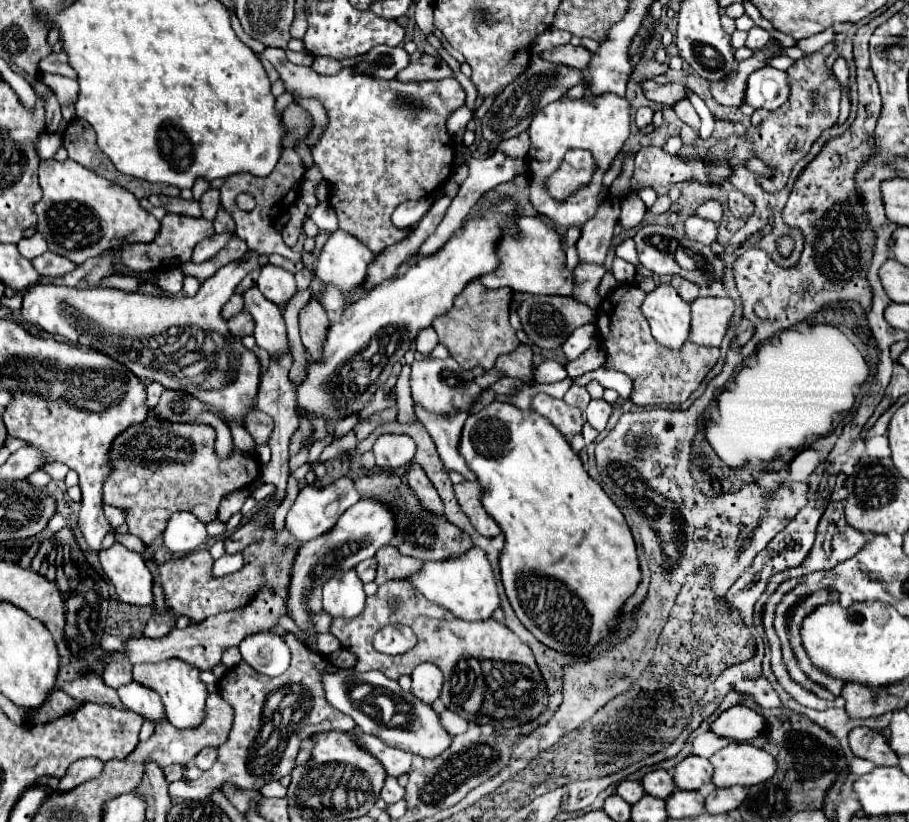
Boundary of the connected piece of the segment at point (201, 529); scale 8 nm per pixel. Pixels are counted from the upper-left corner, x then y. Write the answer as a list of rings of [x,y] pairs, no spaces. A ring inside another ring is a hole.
[[[175,512],[165,528],[165,546],[171,552],[193,552],[205,538],[205,524],[191,512]]]

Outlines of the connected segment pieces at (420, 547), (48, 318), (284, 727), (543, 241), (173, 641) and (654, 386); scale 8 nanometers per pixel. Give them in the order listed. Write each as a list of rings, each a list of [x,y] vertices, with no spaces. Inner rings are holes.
[[[373,474],[373,476],[363,476],[355,482],[355,488],[359,490],[359,494],[363,498],[371,496],[371,498],[379,498],[381,502],[387,502],[397,516],[397,536],[393,540],[393,544],[397,546],[397,550],[401,554],[407,554],[411,558],[419,558],[419,560],[433,560],[433,562],[441,562],[443,558],[453,558],[453,556],[461,556],[465,552],[469,552],[473,548],[471,538],[459,530],[457,526],[449,524],[445,520],[445,516],[435,518],[435,514],[427,514],[427,510],[423,510],[423,506],[419,506],[419,502],[415,502],[415,498],[411,498],[411,490],[409,486],[395,474]]]
[[[249,252],[253,256],[245,258],[243,262],[231,262],[225,268],[221,268],[215,276],[205,280],[195,296],[149,296],[149,294],[137,294],[137,292],[123,292],[123,290],[113,290],[113,288],[69,288],[69,286],[59,286],[59,284],[39,284],[35,290],[29,290],[23,294],[23,318],[29,324],[41,326],[49,334],[59,334],[67,338],[73,344],[81,344],[87,348],[93,348],[97,352],[103,352],[111,356],[113,360],[121,362],[131,370],[139,380],[143,382],[159,382],[165,390],[177,390],[185,392],[205,404],[205,408],[213,414],[217,414],[231,430],[233,442],[239,450],[255,450],[255,442],[251,434],[243,426],[243,418],[253,410],[255,396],[259,390],[261,382],[261,364],[259,358],[247,350],[237,336],[233,336],[227,328],[225,318],[221,316],[221,310],[225,302],[231,298],[235,292],[237,284],[251,274],[253,270],[259,268],[259,256],[255,252]],[[179,328],[179,334],[183,328],[193,328],[193,338],[199,340],[199,332],[205,332],[205,348],[203,344],[197,348],[189,348],[181,340],[181,336],[171,336],[169,330]]]
[[[285,634],[285,640],[287,640],[287,644],[291,648],[291,656],[293,656],[291,658],[291,668],[285,674],[281,674],[277,678],[271,678],[271,676],[265,676],[265,674],[259,674],[259,672],[251,670],[251,666],[241,662],[239,666],[233,666],[231,670],[227,670],[223,674],[223,678],[219,678],[219,684],[217,684],[219,694],[235,710],[235,722],[233,722],[231,738],[217,750],[217,760],[215,760],[213,768],[203,772],[199,780],[193,780],[193,782],[179,780],[179,782],[169,784],[169,794],[171,796],[183,798],[183,800],[205,800],[215,790],[221,792],[225,782],[239,788],[239,790],[261,790],[261,786],[265,786],[267,782],[281,780],[283,776],[291,774],[291,770],[295,768],[295,756],[297,756],[297,750],[299,750],[299,744],[301,744],[303,738],[309,738],[309,736],[313,736],[317,732],[323,732],[323,730],[351,732],[355,728],[353,718],[339,712],[339,710],[335,710],[325,698],[325,688],[323,688],[321,676],[323,676],[323,668],[333,670],[333,668],[329,668],[331,666],[329,658],[315,652],[315,650],[309,650],[293,634]]]
[[[523,216],[517,222],[521,230],[521,238],[513,240],[511,236],[503,238],[499,244],[499,268],[481,278],[481,284],[487,288],[511,288],[513,292],[527,292],[527,294],[555,294],[555,296],[571,296],[575,286],[575,276],[567,270],[567,258],[561,242],[561,234],[555,226],[545,224],[541,218]]]
[[[261,590],[255,600],[251,600],[245,608],[239,608],[235,612],[221,612],[217,616],[207,618],[201,624],[191,624],[183,630],[173,628],[171,634],[167,634],[161,640],[153,638],[137,638],[135,642],[125,642],[127,646],[127,656],[131,664],[141,664],[141,662],[161,662],[167,658],[181,658],[199,670],[213,670],[221,662],[221,654],[225,648],[239,646],[239,642],[255,632],[271,630],[277,626],[279,616],[287,616],[287,600],[275,594],[269,594],[267,590]]]
[[[621,284],[613,294],[609,294],[597,310],[597,330],[607,352],[607,368],[625,372],[633,380],[633,390],[629,400],[637,406],[657,406],[657,404],[681,404],[685,402],[709,374],[709,370],[719,360],[719,348],[705,348],[687,342],[679,354],[675,350],[663,350],[651,338],[647,318],[641,312],[645,292],[635,284]]]

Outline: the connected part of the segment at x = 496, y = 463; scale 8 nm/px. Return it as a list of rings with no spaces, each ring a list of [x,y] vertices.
[[[491,402],[467,418],[459,452],[463,452],[483,486],[485,510],[505,534],[505,548],[499,558],[501,580],[517,618],[551,650],[587,656],[603,638],[617,630],[621,608],[643,578],[635,540],[621,510],[589,478],[563,434],[533,410],[521,410],[509,402]]]

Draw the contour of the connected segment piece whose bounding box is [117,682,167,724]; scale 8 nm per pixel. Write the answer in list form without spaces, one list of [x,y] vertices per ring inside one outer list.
[[[129,682],[129,684],[121,686],[117,690],[117,694],[129,710],[141,714],[151,724],[161,724],[167,718],[165,710],[163,710],[163,702],[161,702],[159,694],[155,694],[153,690],[147,690],[143,686],[135,686],[133,682]]]

